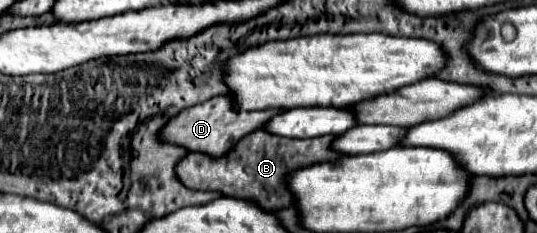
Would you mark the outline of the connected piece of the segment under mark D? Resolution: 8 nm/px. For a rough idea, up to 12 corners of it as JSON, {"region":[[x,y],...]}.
{"region":[[233,95],[183,109],[163,139],[221,157],[285,109],[237,111]]}

